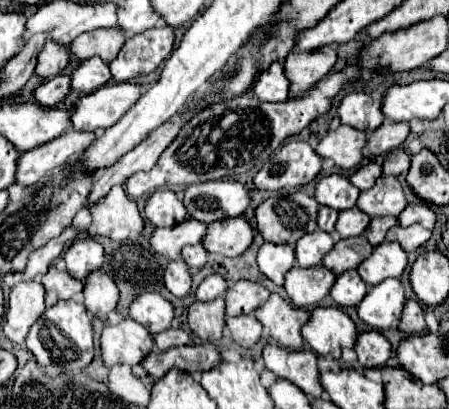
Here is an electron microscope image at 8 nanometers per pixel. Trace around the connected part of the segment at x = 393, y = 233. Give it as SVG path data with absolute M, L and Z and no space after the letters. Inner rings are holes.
M414 224L414 226L408 226L408 228L402 228L402 226L390 228L388 234L386 234L386 240L398 242L406 252L412 252L412 250L420 248L430 236L432 236L430 230Z

